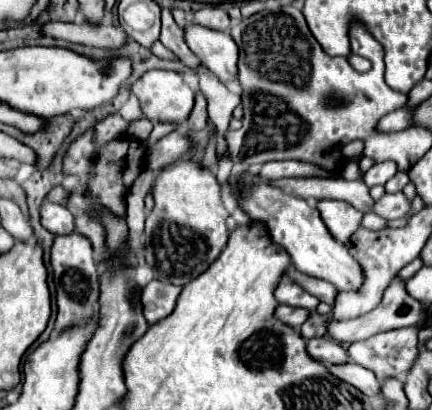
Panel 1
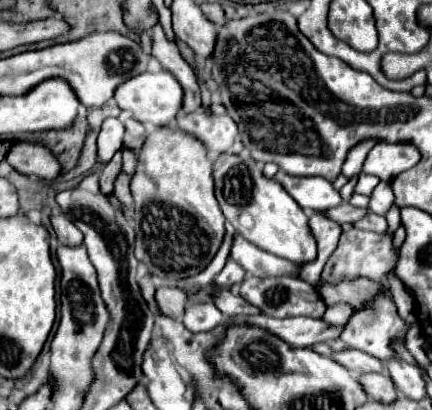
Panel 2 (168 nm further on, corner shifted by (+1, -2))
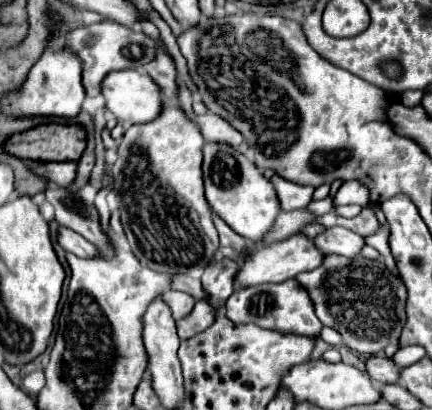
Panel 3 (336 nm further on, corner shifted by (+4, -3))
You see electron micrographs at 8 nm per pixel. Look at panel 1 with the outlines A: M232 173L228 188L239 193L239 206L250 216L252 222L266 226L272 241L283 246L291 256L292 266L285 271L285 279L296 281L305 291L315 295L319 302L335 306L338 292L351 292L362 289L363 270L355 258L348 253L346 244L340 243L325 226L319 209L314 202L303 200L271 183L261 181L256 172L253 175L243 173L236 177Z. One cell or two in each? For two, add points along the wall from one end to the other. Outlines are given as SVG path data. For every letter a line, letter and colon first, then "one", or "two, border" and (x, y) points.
A: two, border (293, 265), (300, 272), (327, 280), (334, 286), (337, 292)

